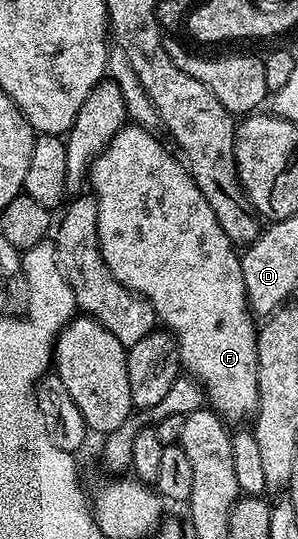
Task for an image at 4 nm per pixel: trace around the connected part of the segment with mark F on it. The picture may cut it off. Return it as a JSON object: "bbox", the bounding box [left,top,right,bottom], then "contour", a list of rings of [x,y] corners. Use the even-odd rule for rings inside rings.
{"bbox":[90,124,260,423],"contour":[[[126,124],[116,133],[114,140],[110,140],[107,148],[92,161],[90,190],[92,186],[91,193],[98,204],[96,235],[100,241],[102,260],[106,264],[106,268],[110,268],[114,280],[118,280],[118,284],[122,284],[126,289],[145,298],[154,308],[157,319],[174,335],[176,350],[180,353],[180,365],[203,387],[207,405],[229,423],[240,422],[247,414],[248,417],[255,415],[256,406],[260,403],[258,400],[258,344],[256,343],[258,322],[253,315],[252,307],[248,305],[246,284],[242,280],[240,254],[230,240],[230,236],[226,236],[226,232],[222,232],[222,224],[218,224],[218,216],[214,216],[214,208],[210,208],[206,196],[202,196],[202,192],[196,181],[193,180],[187,165],[175,153],[172,155],[152,134],[155,133],[147,126]]]}

